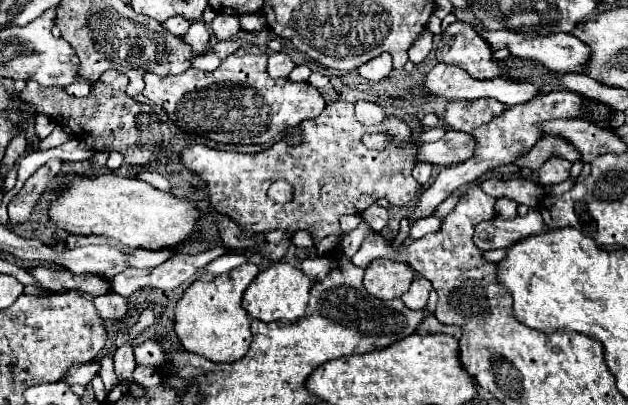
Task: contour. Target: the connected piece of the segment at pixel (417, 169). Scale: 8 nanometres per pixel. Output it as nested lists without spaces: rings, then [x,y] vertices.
[[[418,162],[414,166],[414,178],[420,182],[420,184],[426,184],[430,180],[430,172],[432,172],[432,164],[428,162]]]

